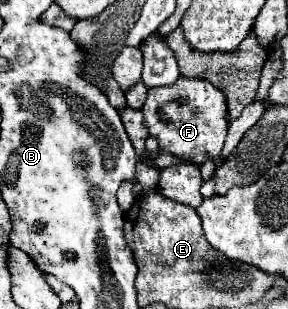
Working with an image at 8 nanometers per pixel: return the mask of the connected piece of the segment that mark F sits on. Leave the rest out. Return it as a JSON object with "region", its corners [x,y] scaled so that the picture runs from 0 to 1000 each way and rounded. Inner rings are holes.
{"region":[[[625,246],[597,278],[549,278],[542,291],[514,291],[493,369],[521,440],[556,460],[556,492],[583,492],[681,537],[701,537],[722,511],[764,511],[799,401],[792,350],[778,298],[736,278],[722,259]]]}

